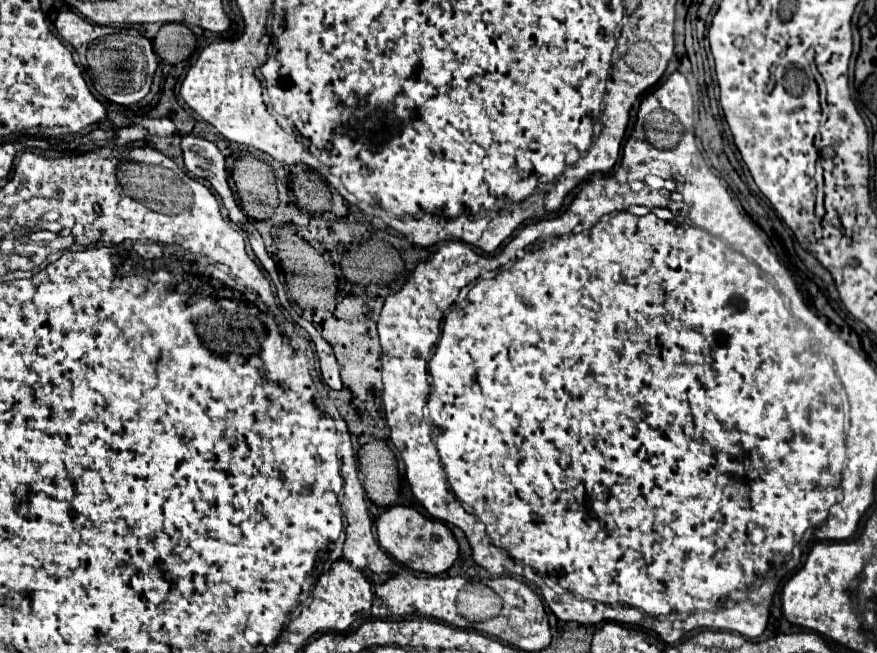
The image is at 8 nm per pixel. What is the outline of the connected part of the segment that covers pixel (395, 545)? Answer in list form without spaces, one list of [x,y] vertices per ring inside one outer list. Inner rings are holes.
[[[394,505],[380,515],[376,525],[378,525],[376,531],[378,531],[380,547],[388,551],[398,563],[414,571],[420,571],[426,575],[440,575],[448,571],[452,563],[458,559],[458,543],[450,533],[450,529],[442,521],[420,515],[412,507]]]

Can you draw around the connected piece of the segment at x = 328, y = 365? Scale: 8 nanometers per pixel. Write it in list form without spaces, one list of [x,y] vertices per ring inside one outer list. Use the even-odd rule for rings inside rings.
[[[328,357],[330,361],[320,361],[322,367],[322,377],[326,381],[326,385],[330,385],[332,389],[342,389],[342,381],[340,381],[340,371],[338,371],[338,363],[332,357]]]

